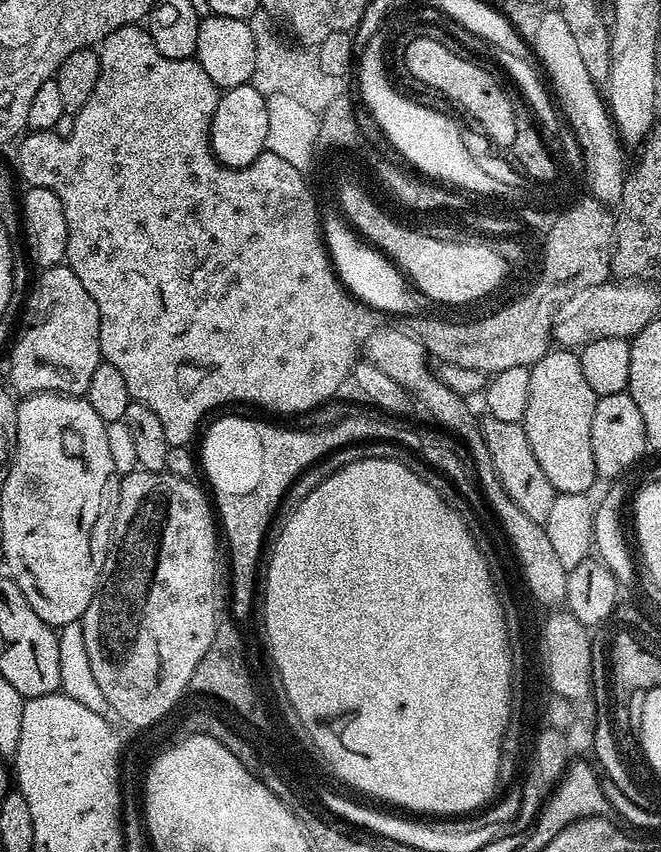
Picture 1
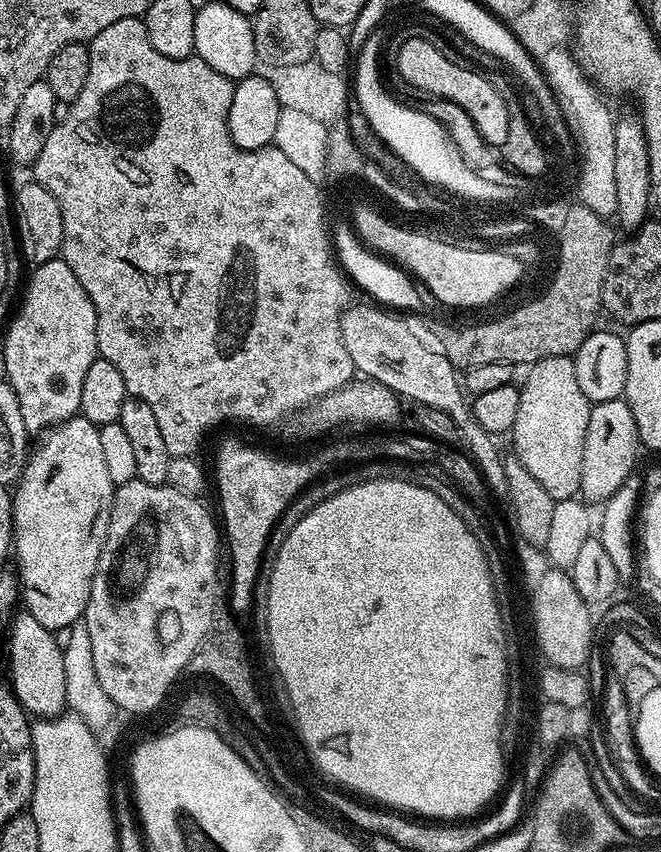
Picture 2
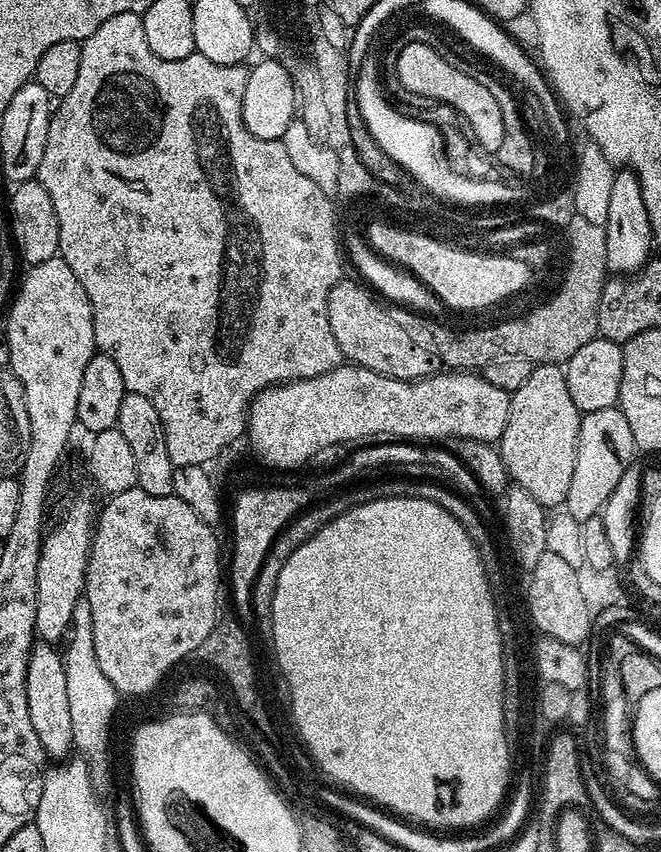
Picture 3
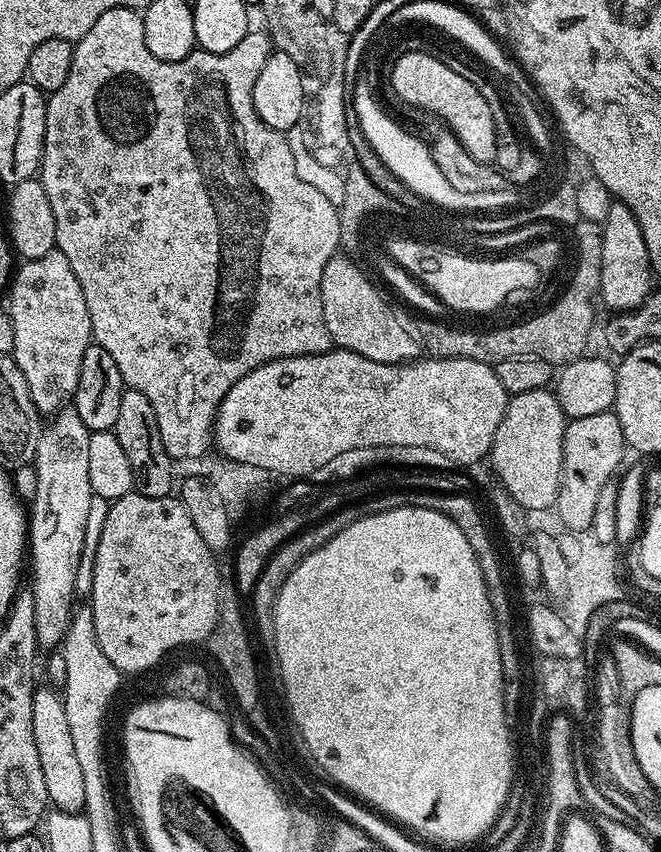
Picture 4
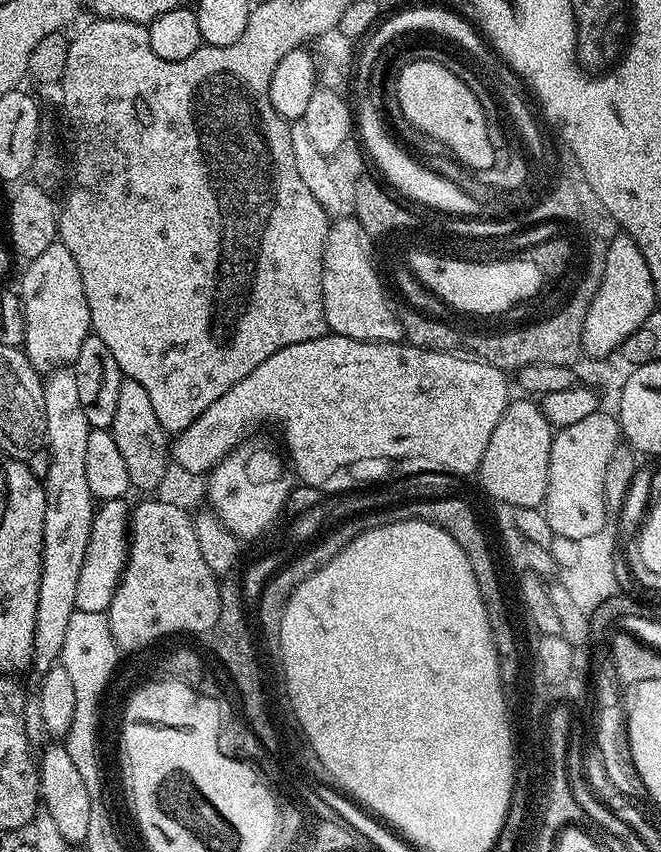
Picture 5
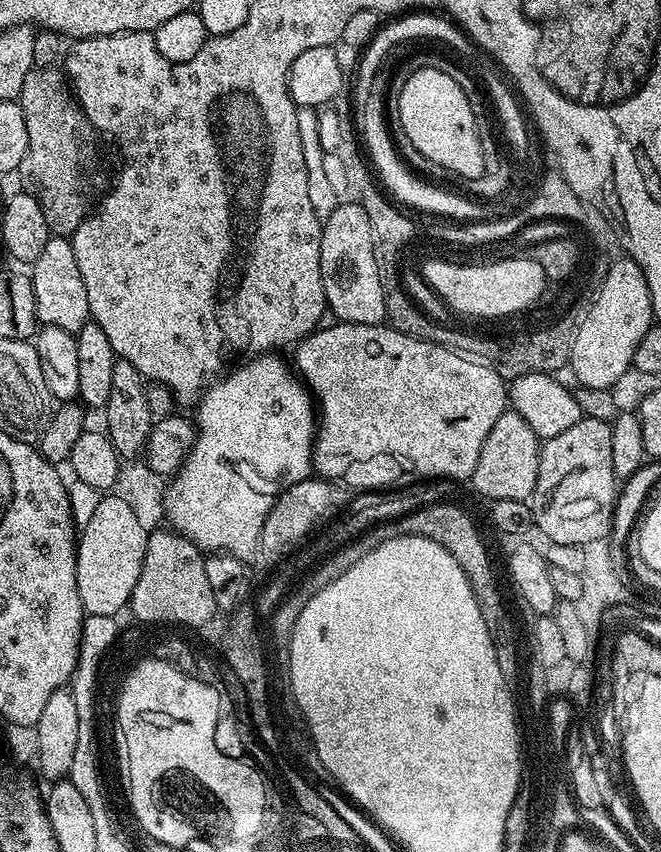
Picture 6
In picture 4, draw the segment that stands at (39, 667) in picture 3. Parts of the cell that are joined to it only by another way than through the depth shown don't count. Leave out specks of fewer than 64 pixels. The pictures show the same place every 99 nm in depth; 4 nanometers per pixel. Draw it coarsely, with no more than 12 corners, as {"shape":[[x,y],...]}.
{"shape":[[32,693],[34,746],[48,803],[79,813],[86,798],[63,695]]}

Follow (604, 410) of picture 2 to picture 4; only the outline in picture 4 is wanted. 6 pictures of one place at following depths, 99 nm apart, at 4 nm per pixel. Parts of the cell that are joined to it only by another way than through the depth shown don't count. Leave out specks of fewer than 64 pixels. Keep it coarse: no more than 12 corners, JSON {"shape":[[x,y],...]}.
{"shape":[[611,411],[560,429],[550,513],[565,532],[594,525],[598,486],[618,463]]}

